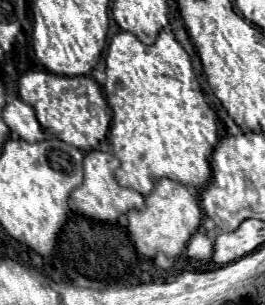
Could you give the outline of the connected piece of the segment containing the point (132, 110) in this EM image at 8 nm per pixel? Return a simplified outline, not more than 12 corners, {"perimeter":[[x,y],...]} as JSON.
{"perimeter":[[160,31],[106,55],[116,181],[202,189],[218,143],[190,57]]}

